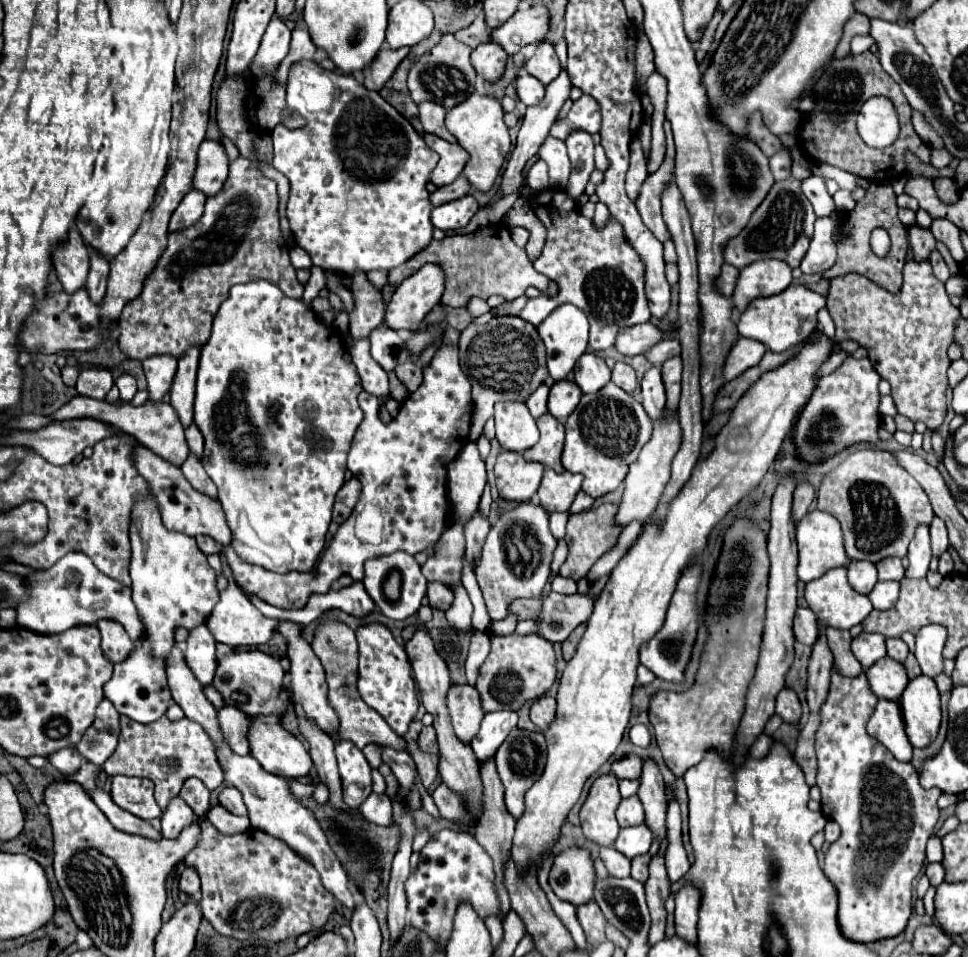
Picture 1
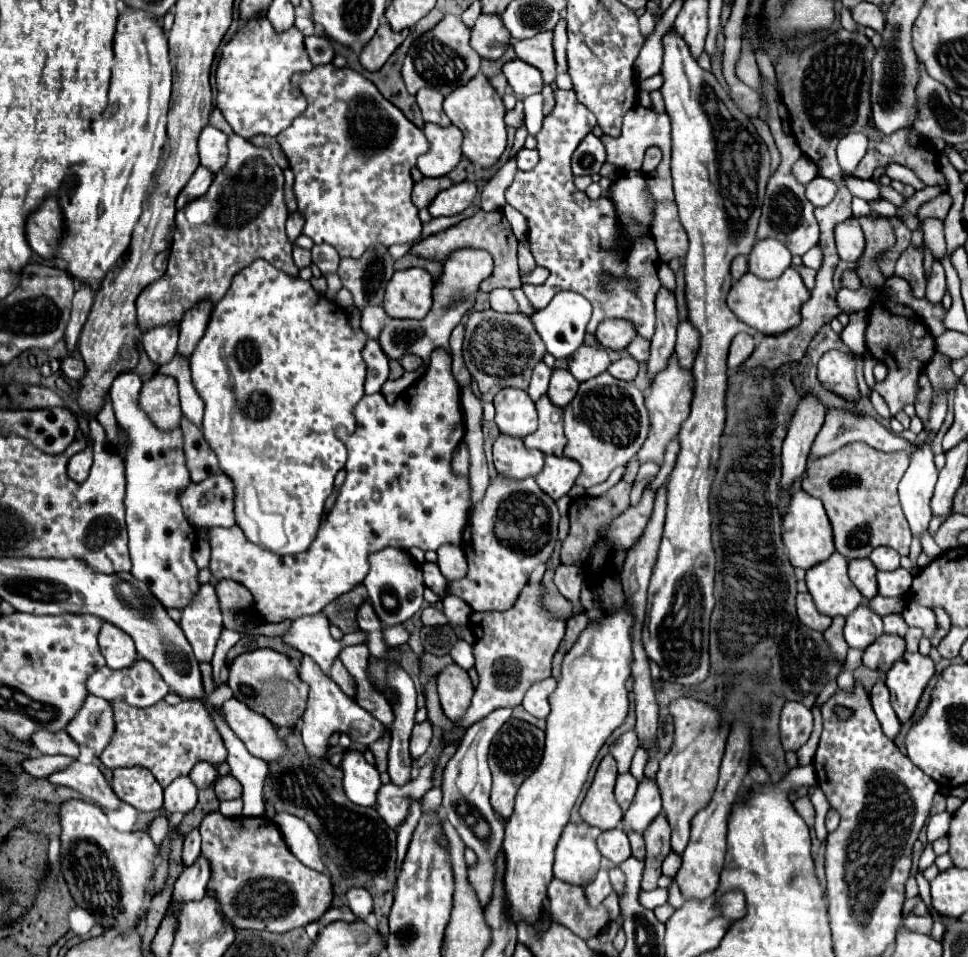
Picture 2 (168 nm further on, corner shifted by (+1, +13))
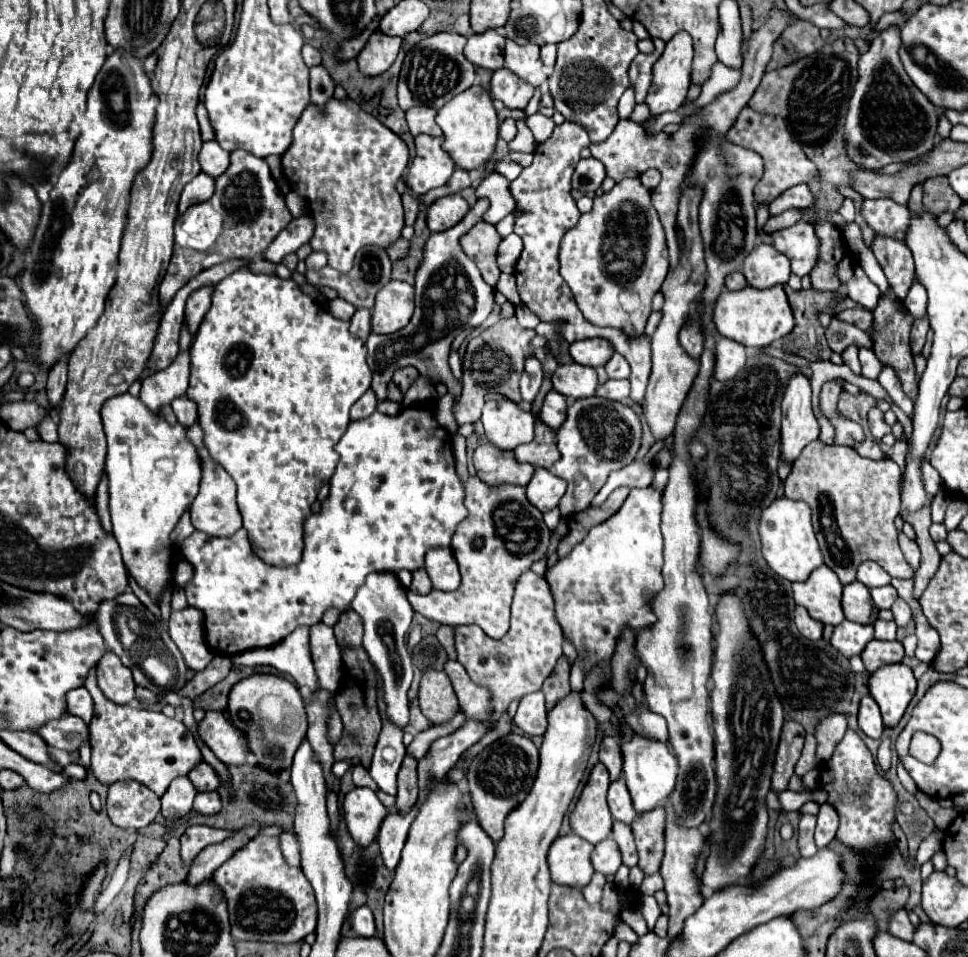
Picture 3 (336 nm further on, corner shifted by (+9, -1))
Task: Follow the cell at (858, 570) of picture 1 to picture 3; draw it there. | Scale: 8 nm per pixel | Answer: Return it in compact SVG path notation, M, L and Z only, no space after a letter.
M851 582L843 588L843 614L847 620L857 624L875 624L877 620L877 608L873 606L873 600L869 596L869 588L865 588L861 582Z

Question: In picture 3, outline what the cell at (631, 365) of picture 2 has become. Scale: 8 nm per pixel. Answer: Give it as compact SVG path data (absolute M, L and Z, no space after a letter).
M607 380L597 388L597 396L623 402L629 396L629 380Z

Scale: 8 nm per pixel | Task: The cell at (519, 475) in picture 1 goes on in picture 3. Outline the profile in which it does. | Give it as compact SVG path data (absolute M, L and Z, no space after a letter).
M493 444L477 446L473 454L473 464L475 464L477 476L489 486L497 486L497 484L527 486L527 482L535 472L533 466L517 462L513 452L499 450Z

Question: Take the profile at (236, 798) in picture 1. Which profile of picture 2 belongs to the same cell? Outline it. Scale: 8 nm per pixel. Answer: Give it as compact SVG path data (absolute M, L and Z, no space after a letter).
M231 774L217 778L215 784L213 784L213 788L215 788L215 794L217 794L219 800L235 800L235 798L241 798L241 784Z

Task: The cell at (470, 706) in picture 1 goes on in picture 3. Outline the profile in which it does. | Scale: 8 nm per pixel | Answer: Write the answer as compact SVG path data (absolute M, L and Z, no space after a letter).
M443 670L423 672L419 682L419 708L433 724L447 722L457 714L457 696Z

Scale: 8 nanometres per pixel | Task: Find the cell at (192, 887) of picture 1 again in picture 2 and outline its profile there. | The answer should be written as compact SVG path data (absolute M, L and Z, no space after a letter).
M195 828L193 832L189 832L185 836L185 844L183 844L183 864L189 866L193 864L201 854L201 836L199 836L199 830Z

